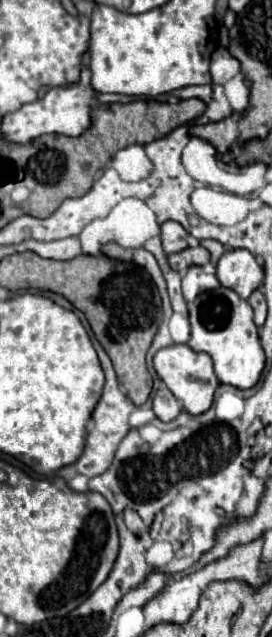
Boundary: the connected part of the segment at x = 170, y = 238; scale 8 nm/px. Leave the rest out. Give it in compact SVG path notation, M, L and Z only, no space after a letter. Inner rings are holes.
M165 221L161 225L161 241L167 255L183 251L187 247L187 231L177 221Z

